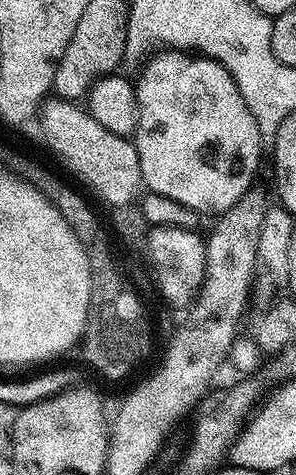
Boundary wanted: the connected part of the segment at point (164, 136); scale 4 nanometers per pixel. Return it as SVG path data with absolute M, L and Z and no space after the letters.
M165 49L152 56L139 72L140 80L135 80L136 99L140 102L140 126L136 128L134 142L140 165L140 178L143 186L153 195L170 197L170 201L178 201L178 205L186 205L199 211L201 216L219 217L230 210L247 191L253 190L256 170L260 167L260 142L262 136L258 129L258 121L254 121L254 113L246 109L246 101L242 101L242 93L238 93L238 85L234 85L234 77L218 61L209 59L199 53Z

